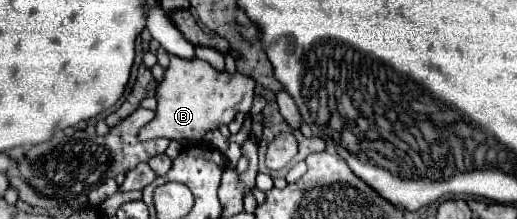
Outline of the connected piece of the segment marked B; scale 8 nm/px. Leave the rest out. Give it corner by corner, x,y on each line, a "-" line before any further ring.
170,56
164,78
156,88
156,116
140,130
140,140
168,138
168,140
202,140
206,132
216,130
220,124
230,124
236,112
250,112
256,82
244,74
218,72
202,60
182,60

